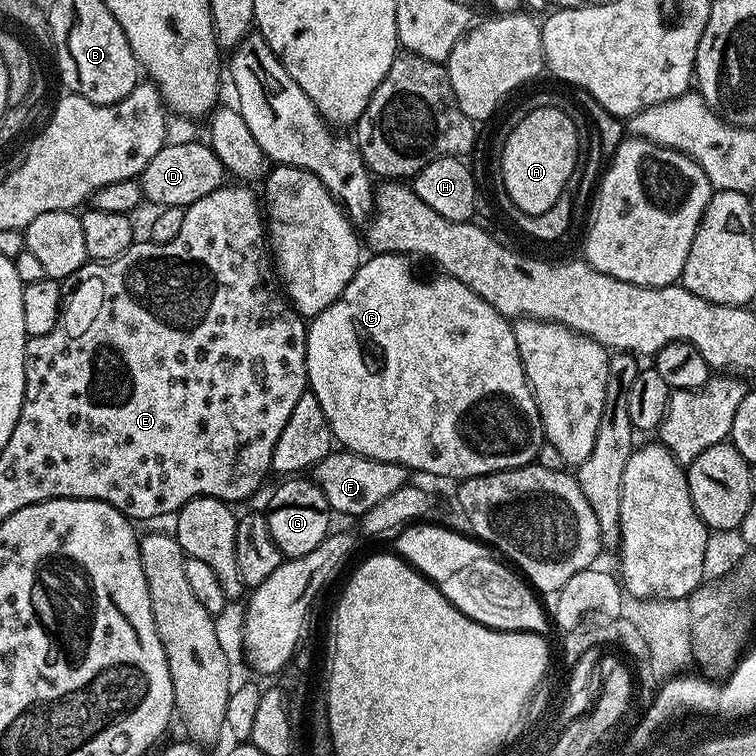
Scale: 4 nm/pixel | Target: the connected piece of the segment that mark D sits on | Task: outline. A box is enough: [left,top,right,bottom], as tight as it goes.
[139,142,226,209]

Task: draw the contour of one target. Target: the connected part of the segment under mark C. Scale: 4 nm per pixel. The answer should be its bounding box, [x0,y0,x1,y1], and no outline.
[306,252,545,482]

